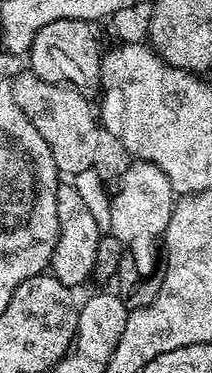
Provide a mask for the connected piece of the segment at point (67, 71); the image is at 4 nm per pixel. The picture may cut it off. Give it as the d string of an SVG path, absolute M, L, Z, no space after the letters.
M53 20L53 24L45 24L35 33L35 39L29 51L29 59L34 73L48 80L62 80L74 89L88 95L94 95L100 89L99 67L101 65L101 49L95 39L96 27L81 20Z

